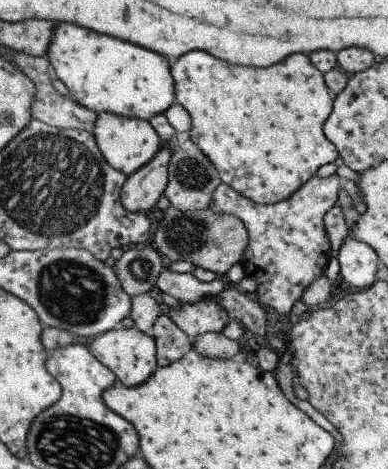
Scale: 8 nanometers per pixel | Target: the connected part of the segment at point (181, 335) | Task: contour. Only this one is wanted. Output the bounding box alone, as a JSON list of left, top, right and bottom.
[150,313,193,366]

